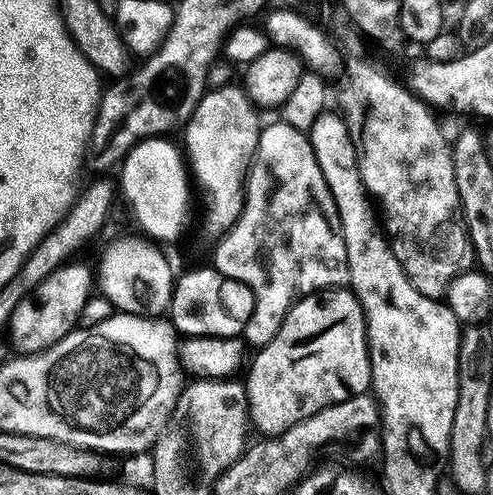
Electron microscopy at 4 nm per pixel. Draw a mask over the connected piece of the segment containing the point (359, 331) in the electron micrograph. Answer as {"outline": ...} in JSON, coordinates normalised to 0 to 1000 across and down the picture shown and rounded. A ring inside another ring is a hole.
{"outline":[[[706,578],[696,580],[661,580],[655,588],[639,588],[633,596],[617,596],[604,604],[594,620],[582,632],[574,657],[566,657],[566,673],[550,681],[550,689],[540,701],[527,703],[519,711],[513,735],[505,741],[505,766],[499,768],[499,796],[505,800],[505,832],[509,836],[509,855],[515,865],[529,869],[527,877],[538,883],[572,879],[590,859],[647,834],[647,826],[680,818],[688,810],[704,810],[716,798],[736,798],[751,788],[757,772],[753,754],[753,729],[748,727],[748,667],[740,663],[740,628],[732,620],[732,610],[724,606],[724,596]]]}

